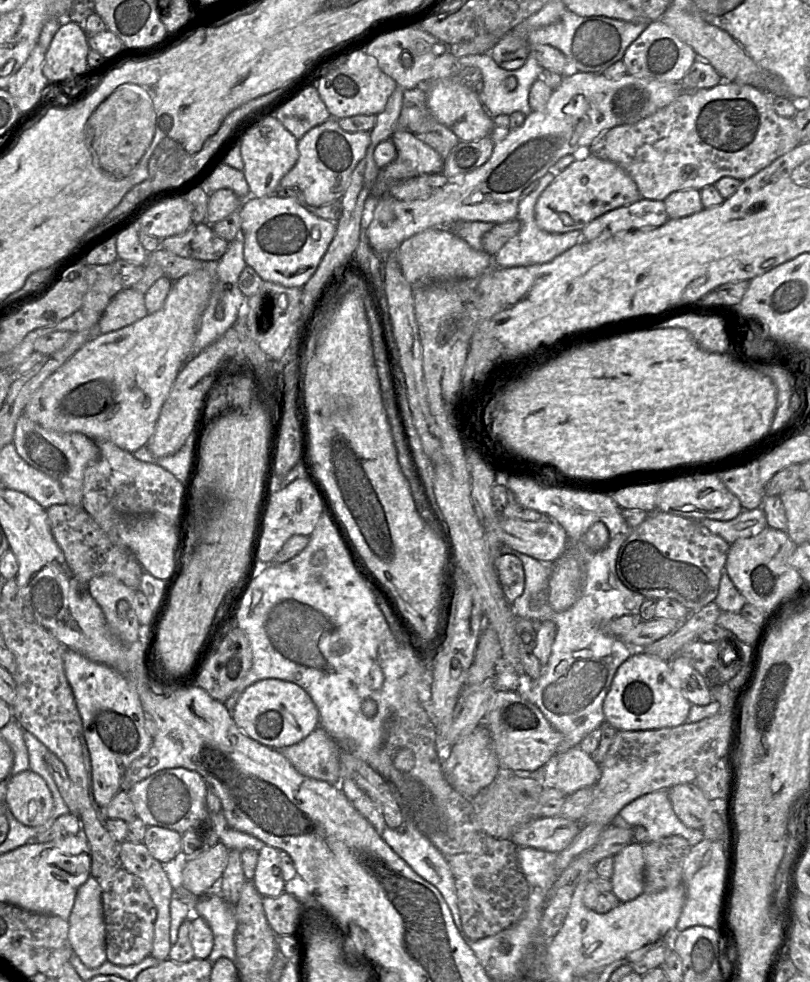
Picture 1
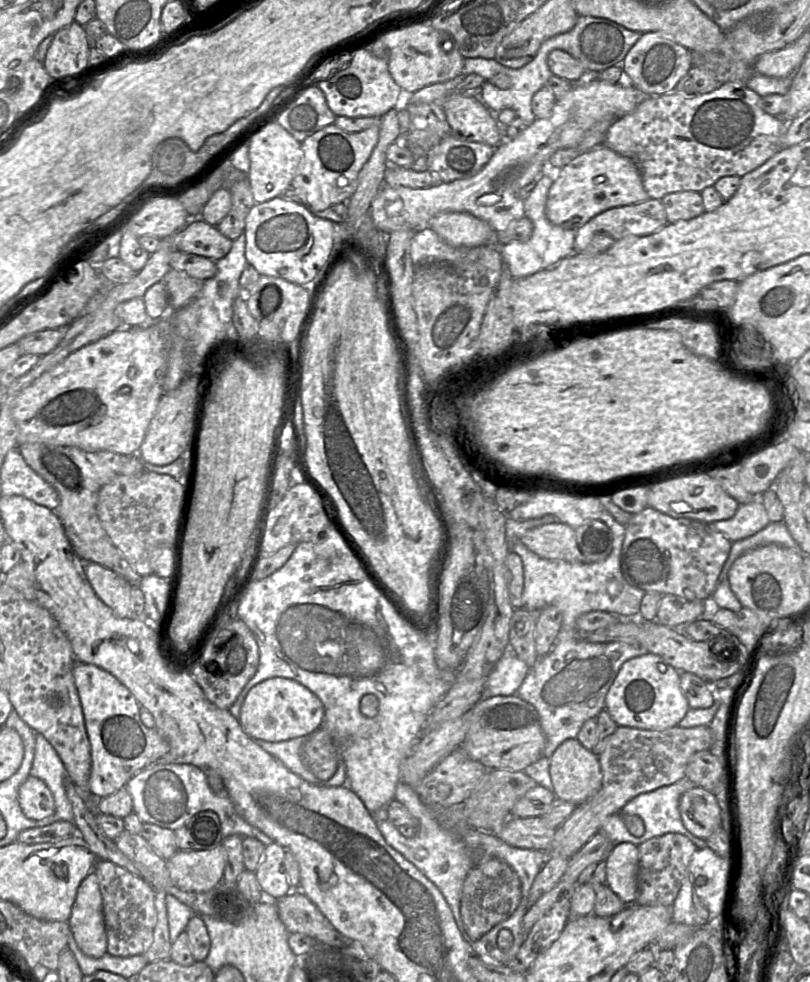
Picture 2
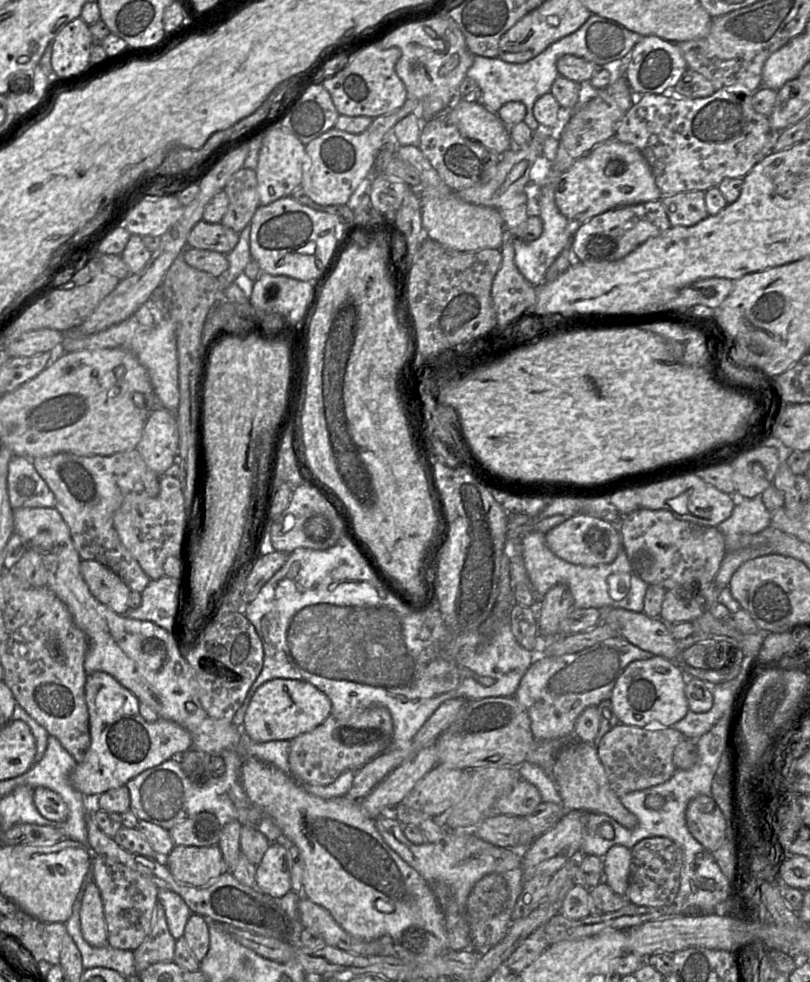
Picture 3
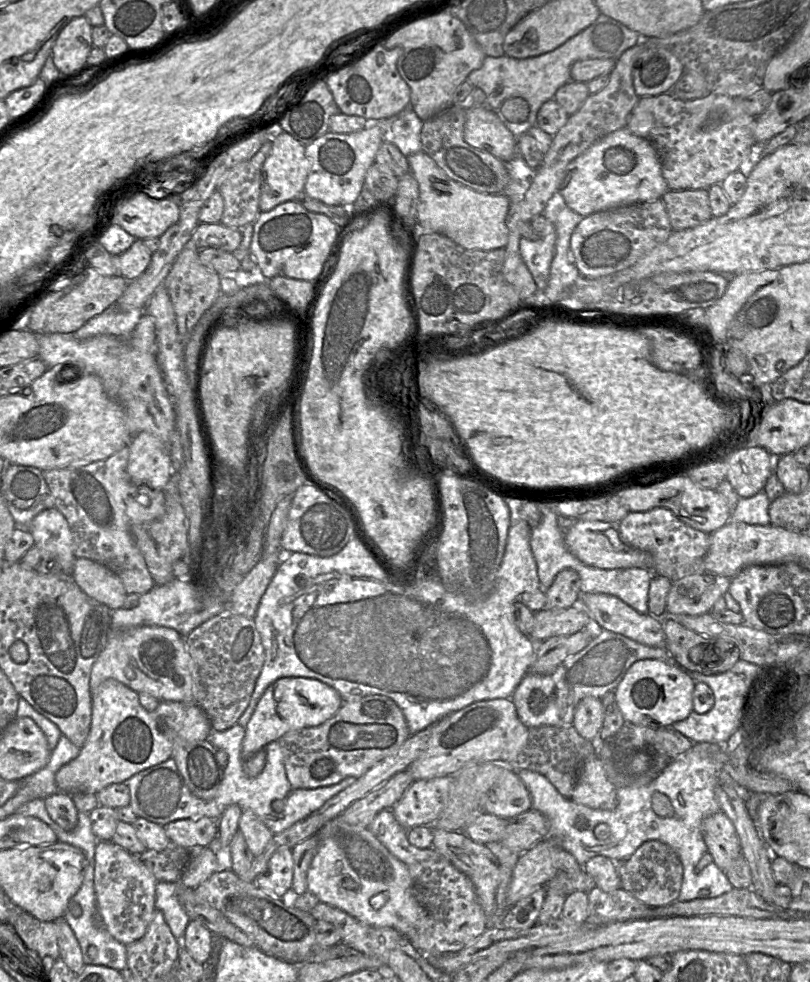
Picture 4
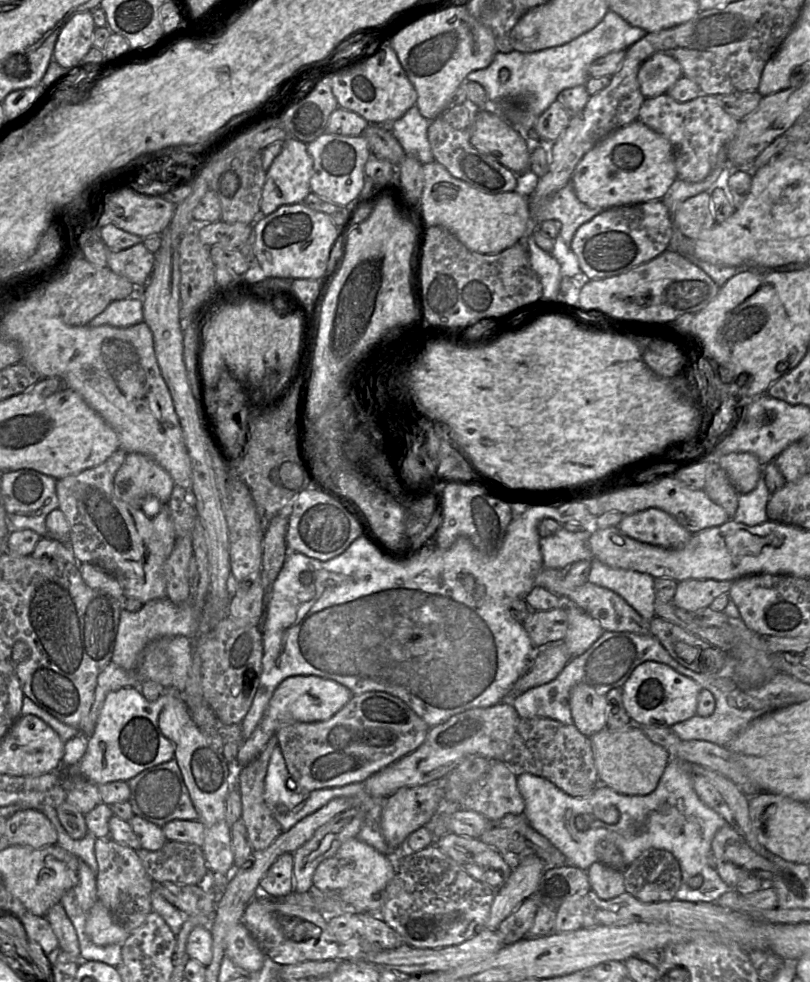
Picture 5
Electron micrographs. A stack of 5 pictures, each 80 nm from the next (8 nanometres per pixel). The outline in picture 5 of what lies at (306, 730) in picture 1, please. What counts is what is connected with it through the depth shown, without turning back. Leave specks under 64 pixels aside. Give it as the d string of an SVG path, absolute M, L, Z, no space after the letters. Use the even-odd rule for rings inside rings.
M314 675L286 678L275 689L267 709L253 733L240 744L237 754L237 765L245 766L251 763L264 749L266 744L272 738L275 738L277 731L283 726L295 722L326 721L341 710L353 696L347 687L334 680Z

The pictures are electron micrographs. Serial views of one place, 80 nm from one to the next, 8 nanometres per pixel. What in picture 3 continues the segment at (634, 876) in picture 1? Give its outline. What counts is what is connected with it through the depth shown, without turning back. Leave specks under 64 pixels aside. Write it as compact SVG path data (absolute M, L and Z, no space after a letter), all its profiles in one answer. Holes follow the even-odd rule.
M615 845L604 856L604 882L617 894L626 896L632 860L631 849Z

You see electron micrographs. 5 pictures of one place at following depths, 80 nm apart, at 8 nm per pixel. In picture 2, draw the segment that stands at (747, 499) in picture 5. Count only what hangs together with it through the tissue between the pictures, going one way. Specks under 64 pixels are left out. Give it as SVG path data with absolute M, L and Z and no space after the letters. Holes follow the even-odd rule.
M759 495L747 504L740 504L733 517L727 520L715 521L709 526L721 532L731 542L750 537L770 523L764 505Z

